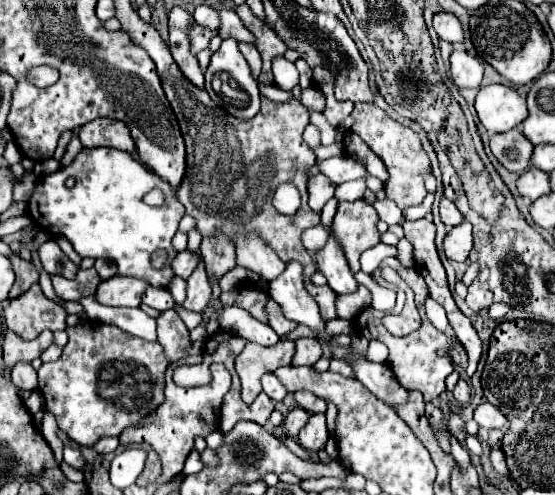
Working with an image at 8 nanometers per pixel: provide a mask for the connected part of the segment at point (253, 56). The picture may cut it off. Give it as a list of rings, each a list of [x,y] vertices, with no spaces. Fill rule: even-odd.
[[[239,43],[239,49],[243,53],[243,57],[247,59],[251,71],[255,73],[255,77],[259,77],[259,71],[261,71],[261,55],[259,51],[255,49],[255,45],[249,45],[249,43]]]

